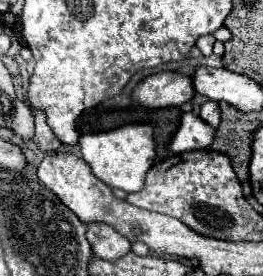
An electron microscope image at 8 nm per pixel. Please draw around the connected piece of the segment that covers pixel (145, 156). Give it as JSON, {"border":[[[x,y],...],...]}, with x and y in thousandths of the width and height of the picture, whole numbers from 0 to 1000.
{"border":[[[479,449],[441,471],[327,486],[304,500],[312,572],[342,594],[350,623],[418,681],[456,681],[471,696],[525,696],[548,674],[555,623],[586,594],[586,500],[570,449]]]}

